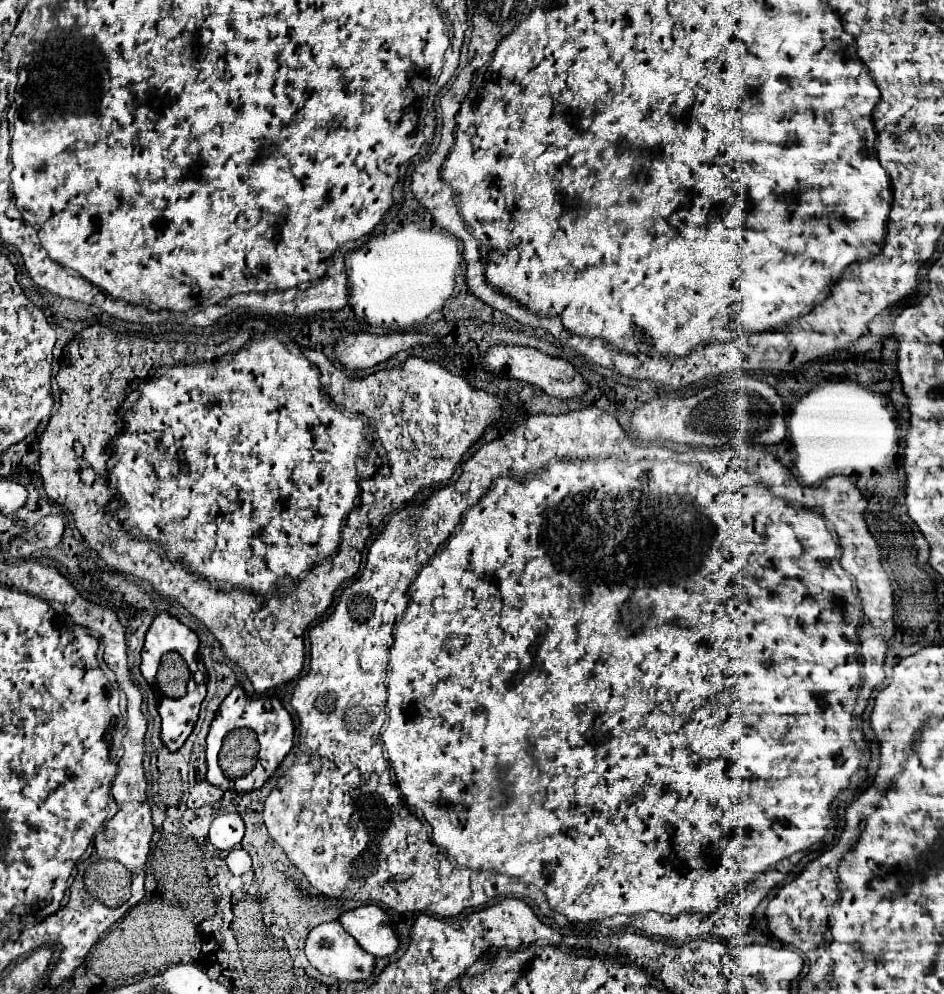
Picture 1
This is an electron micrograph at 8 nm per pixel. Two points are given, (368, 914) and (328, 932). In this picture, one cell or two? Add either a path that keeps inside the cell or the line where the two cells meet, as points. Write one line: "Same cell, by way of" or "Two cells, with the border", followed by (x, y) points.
Two cells, with the border (339, 920), (340, 924), (357, 940), (357, 943), (367, 953), (371, 953), (376, 958)

